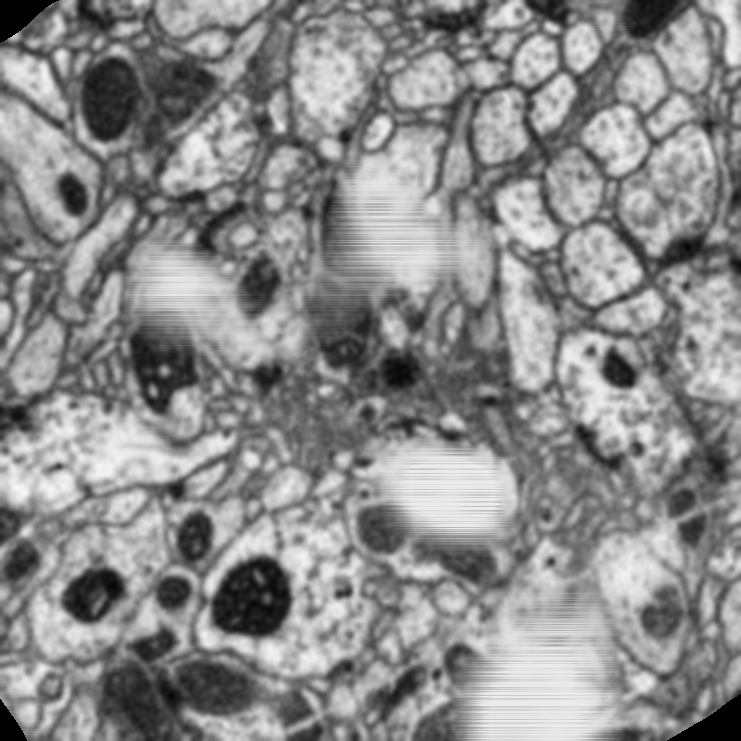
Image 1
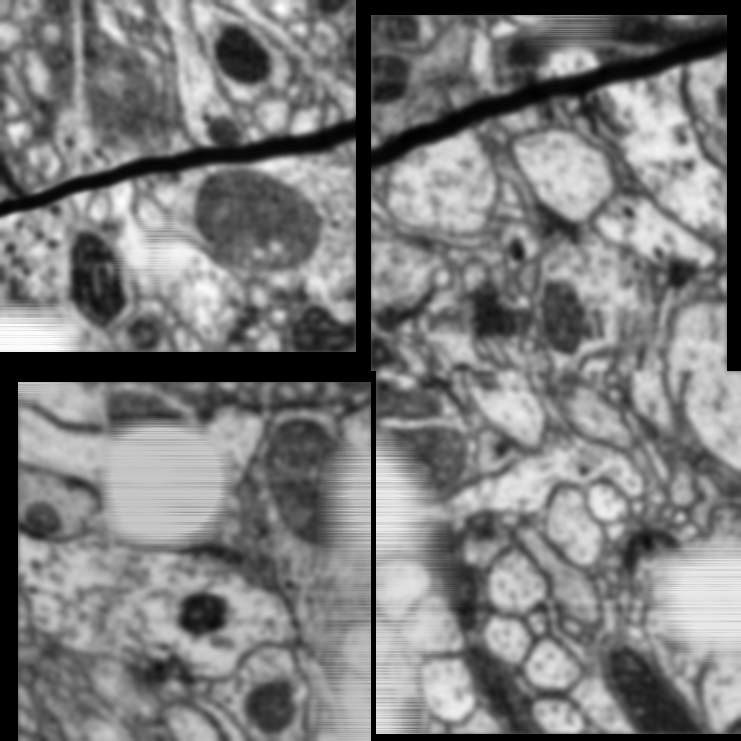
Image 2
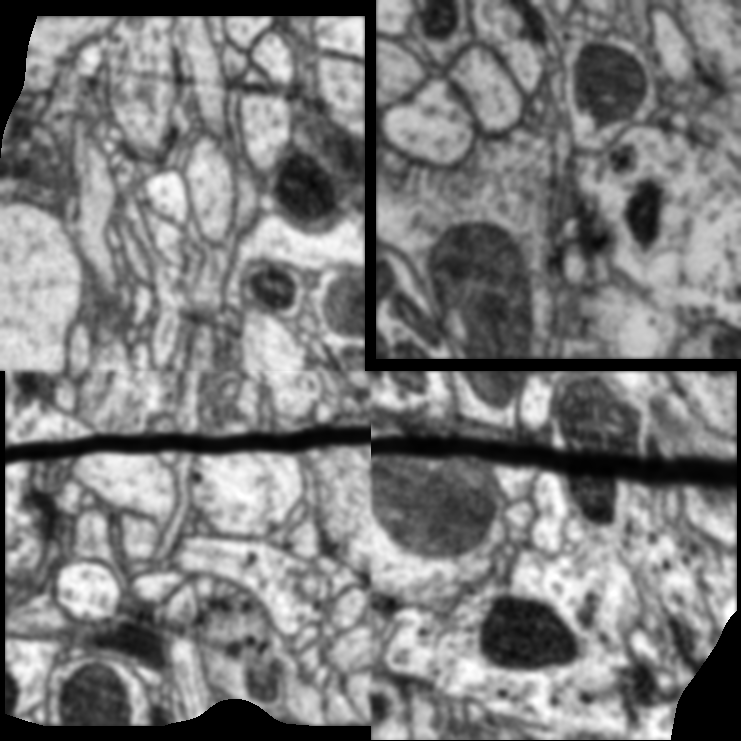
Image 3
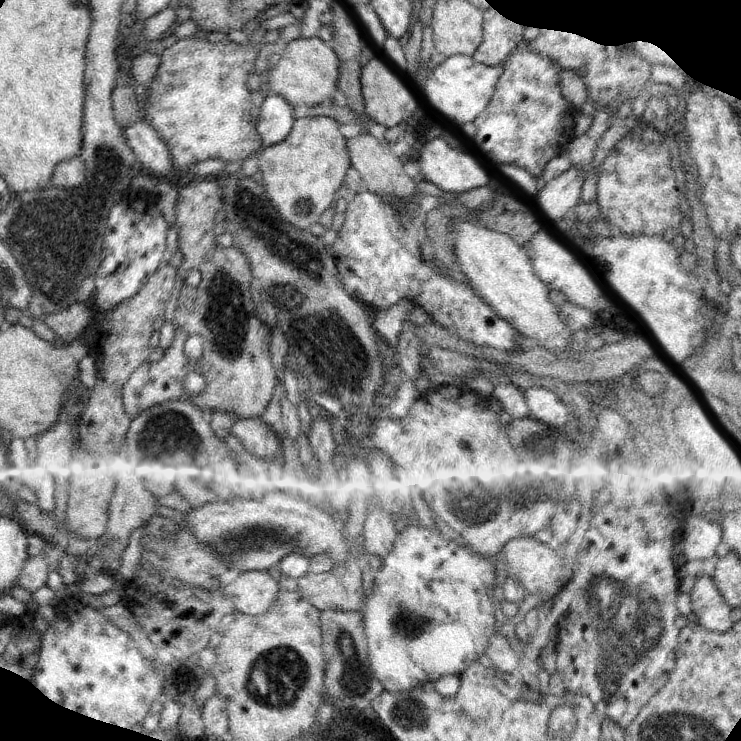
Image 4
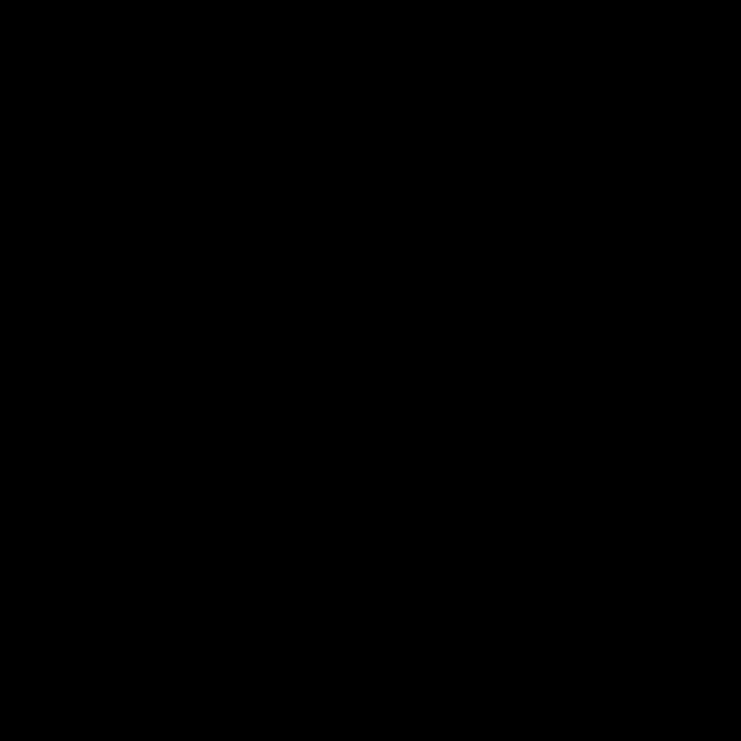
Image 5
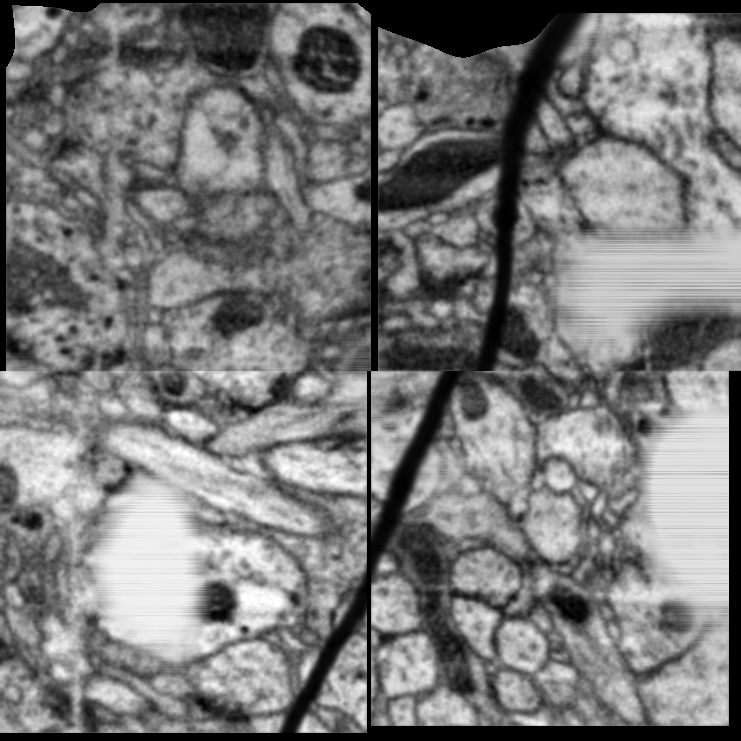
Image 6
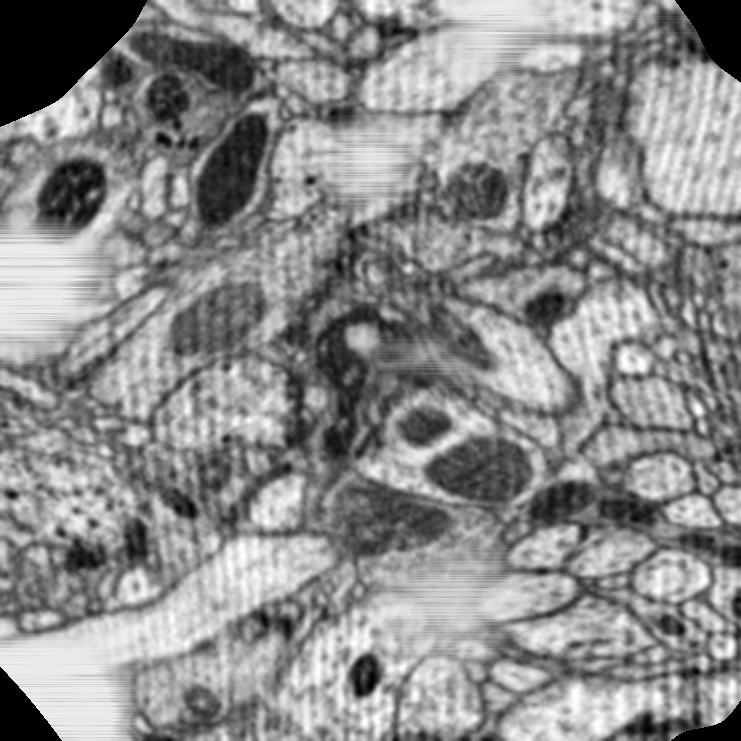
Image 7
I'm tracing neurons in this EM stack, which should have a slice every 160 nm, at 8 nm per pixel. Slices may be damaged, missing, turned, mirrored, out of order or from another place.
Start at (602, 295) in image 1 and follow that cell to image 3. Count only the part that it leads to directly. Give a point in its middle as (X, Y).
(490, 90)

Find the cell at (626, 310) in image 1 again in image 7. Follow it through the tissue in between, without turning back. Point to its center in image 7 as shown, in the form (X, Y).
(522, 676)

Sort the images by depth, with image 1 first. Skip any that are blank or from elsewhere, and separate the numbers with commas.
1, 4, 6, 7, 2, 3

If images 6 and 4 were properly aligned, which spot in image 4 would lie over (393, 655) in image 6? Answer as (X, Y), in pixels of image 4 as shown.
(467, 105)

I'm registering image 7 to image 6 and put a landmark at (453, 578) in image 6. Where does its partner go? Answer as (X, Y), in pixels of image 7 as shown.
(642, 497)

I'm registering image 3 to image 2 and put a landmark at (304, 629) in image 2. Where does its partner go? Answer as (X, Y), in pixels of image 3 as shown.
(546, 148)

